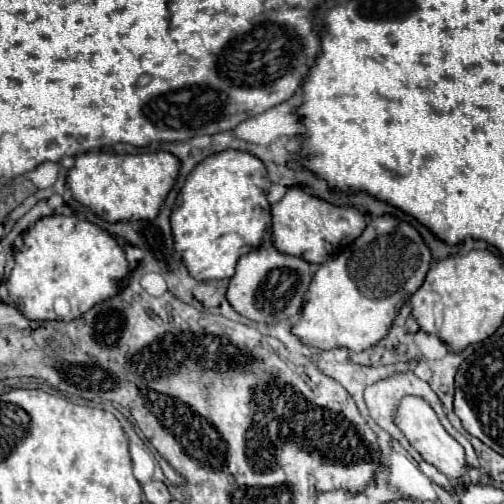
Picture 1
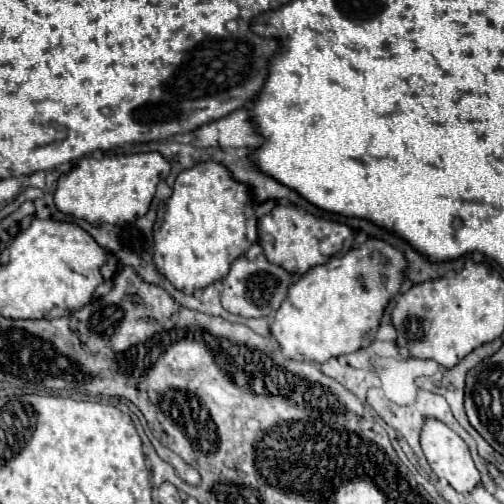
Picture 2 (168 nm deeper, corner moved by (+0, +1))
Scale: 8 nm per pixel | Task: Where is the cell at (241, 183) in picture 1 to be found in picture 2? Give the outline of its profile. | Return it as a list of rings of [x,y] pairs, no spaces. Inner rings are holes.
[[[198,163],[176,177],[170,199],[160,207],[154,225],[154,267],[182,293],[194,293],[220,281],[228,275],[230,263],[238,259],[252,243],[258,241],[252,191],[234,181],[228,169],[220,163]]]

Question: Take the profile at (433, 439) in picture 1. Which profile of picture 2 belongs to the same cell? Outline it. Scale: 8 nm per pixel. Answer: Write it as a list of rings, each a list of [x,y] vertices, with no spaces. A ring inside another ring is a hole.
[[[426,419],[424,427],[422,427],[422,435],[420,435],[420,443],[422,443],[422,451],[432,467],[432,471],[440,477],[446,479],[458,493],[468,493],[472,489],[476,489],[482,479],[480,479],[480,471],[476,469],[472,455],[468,451],[468,445],[446,425],[442,425],[436,419]]]

